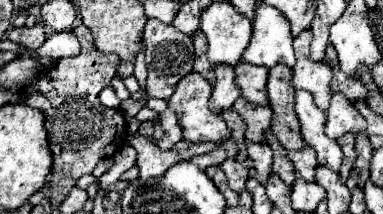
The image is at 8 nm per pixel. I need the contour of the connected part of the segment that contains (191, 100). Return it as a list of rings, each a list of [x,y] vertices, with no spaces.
[[[190,72],[176,84],[176,92],[168,98],[168,108],[178,116],[184,140],[218,142],[230,138],[224,120],[208,108],[212,86],[206,78]]]

